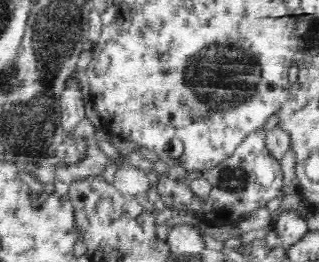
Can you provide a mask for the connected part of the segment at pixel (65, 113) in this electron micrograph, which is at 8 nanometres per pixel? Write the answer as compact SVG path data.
M69 77L65 81L65 90L61 94L60 103L64 134L69 134L82 118L91 115L83 101L83 92L77 77Z

